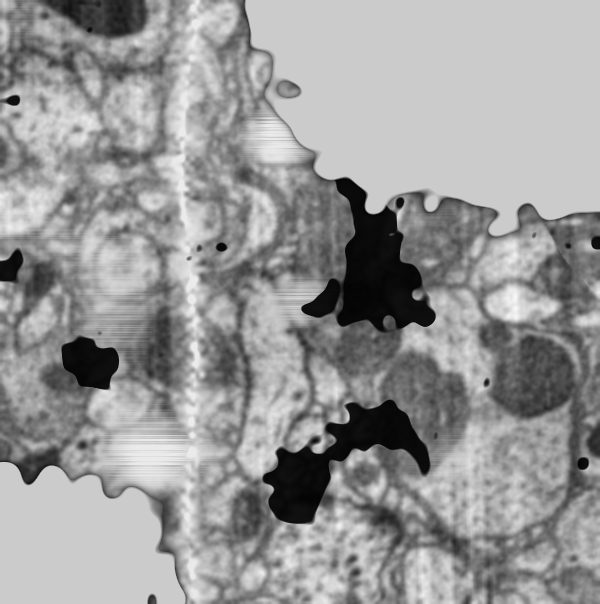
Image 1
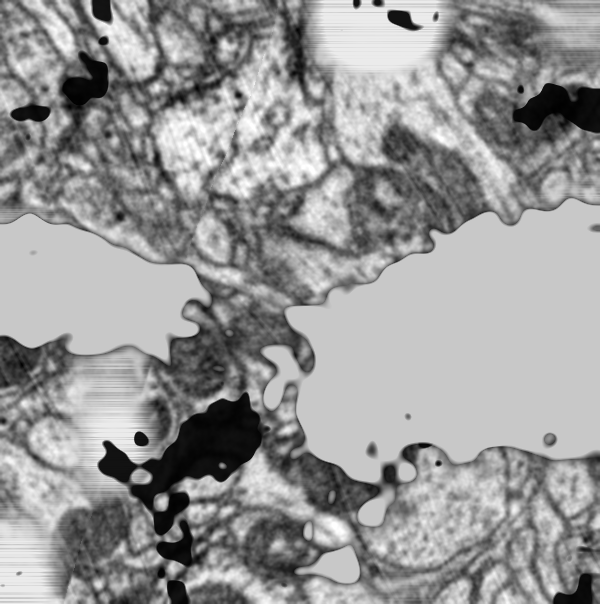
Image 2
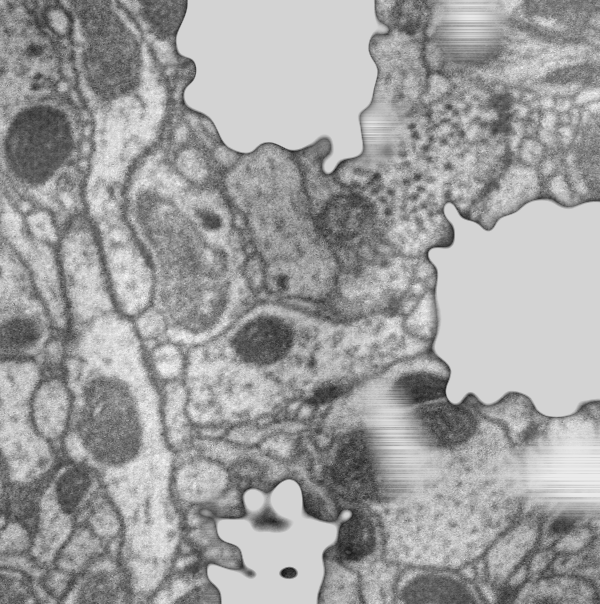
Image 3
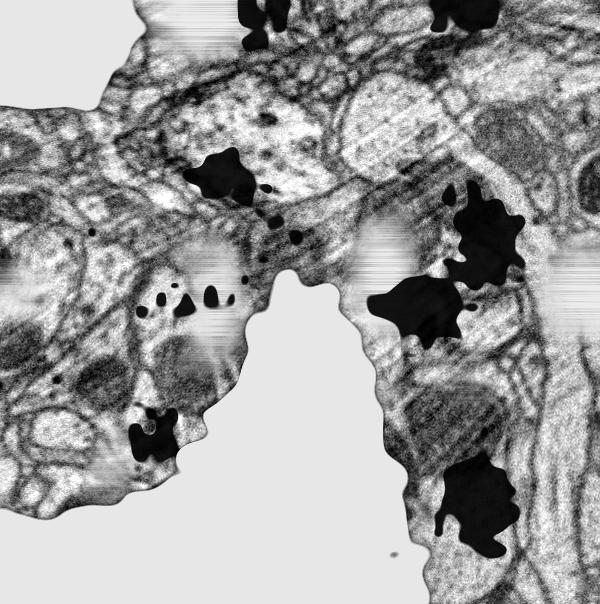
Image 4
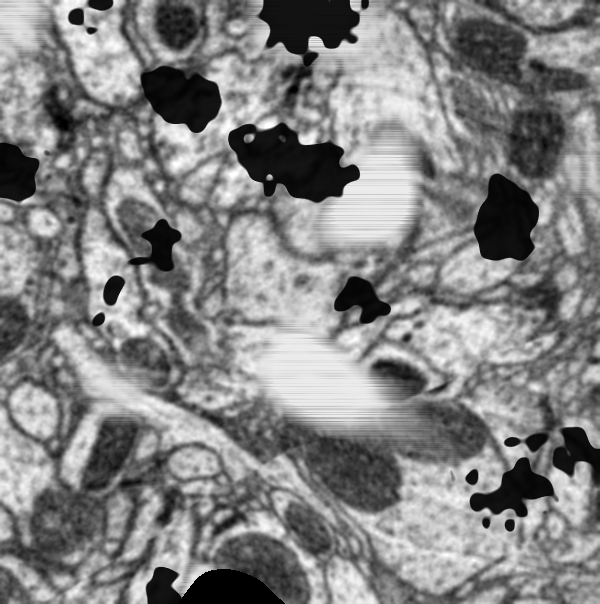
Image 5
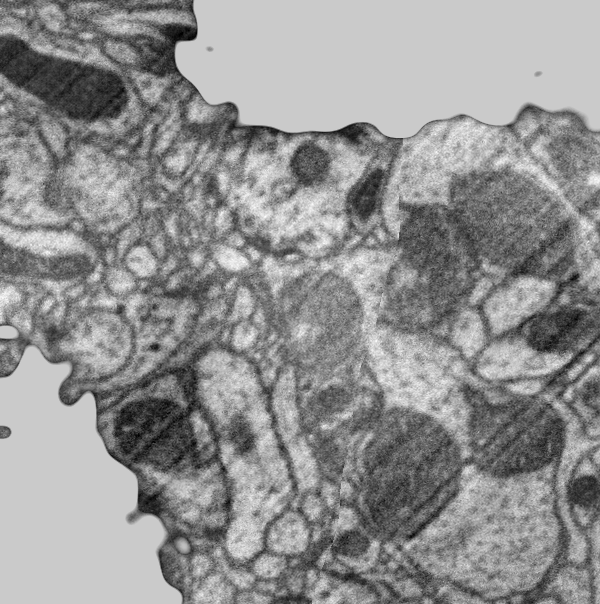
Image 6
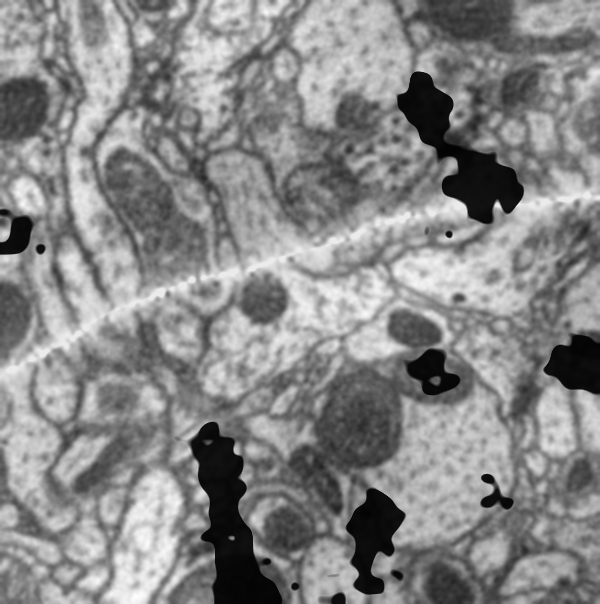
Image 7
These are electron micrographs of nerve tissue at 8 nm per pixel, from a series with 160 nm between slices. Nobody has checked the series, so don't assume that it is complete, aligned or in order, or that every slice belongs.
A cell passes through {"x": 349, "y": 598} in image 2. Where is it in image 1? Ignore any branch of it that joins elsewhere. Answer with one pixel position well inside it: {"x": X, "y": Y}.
{"x": 436, "y": 583}

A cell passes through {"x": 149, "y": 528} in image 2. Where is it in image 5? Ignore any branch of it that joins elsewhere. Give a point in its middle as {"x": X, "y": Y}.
{"x": 120, "y": 506}

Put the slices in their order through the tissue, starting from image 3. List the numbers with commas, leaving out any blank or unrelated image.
3, 7, 5, 2, 4, 6, 1

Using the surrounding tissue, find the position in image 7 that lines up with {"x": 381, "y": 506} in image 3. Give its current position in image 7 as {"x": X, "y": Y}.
{"x": 378, "y": 465}

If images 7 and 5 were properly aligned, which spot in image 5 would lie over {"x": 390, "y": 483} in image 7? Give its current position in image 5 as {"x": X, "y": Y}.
{"x": 398, "y": 526}

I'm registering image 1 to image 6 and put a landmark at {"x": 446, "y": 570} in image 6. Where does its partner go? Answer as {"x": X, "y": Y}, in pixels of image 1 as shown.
{"x": 456, "y": 506}

